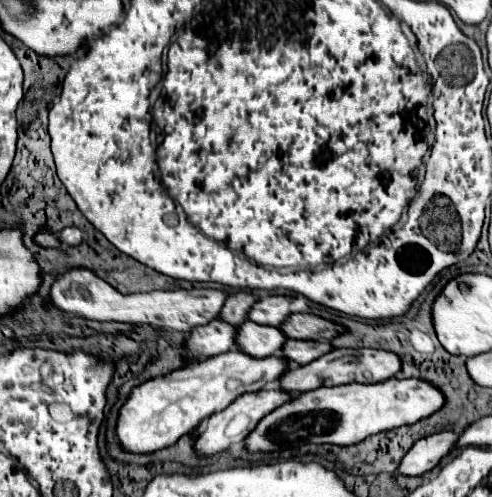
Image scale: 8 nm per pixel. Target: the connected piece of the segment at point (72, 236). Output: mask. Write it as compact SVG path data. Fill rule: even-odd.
M72 226L70 230L62 230L60 232L60 240L64 244L80 244L82 242L82 230L76 228L76 226Z

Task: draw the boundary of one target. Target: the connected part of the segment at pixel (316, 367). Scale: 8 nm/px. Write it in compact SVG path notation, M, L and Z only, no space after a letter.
M344 348L344 350L332 350L310 364L290 368L280 378L280 382L282 382L284 390L288 390L292 394L302 394L308 390L316 390L320 386L336 386L336 384L350 384L350 382L370 384L370 382L388 380L388 378L396 376L400 372L400 368L402 368L402 360L394 352L376 350L376 348L356 348L356 350Z

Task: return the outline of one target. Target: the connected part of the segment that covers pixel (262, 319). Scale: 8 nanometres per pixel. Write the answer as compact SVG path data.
M264 296L252 306L248 316L256 324L280 326L290 316L292 300L294 300L292 296Z

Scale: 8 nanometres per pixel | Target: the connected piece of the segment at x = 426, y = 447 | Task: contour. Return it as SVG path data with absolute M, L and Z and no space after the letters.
M438 432L432 436L420 438L400 462L400 474L420 476L432 470L434 466L438 466L438 462L444 456L448 456L454 450L458 436L460 434L456 432Z

